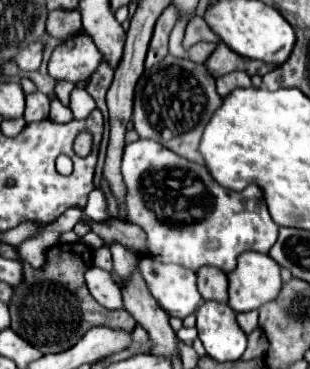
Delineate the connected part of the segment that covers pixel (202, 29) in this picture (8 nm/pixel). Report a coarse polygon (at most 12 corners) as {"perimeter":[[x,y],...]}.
{"perimeter":[[201,16],[187,24],[183,48],[197,42],[221,42]]}

